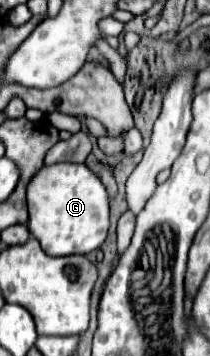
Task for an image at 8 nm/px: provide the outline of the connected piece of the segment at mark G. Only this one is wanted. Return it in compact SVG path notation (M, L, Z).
M85 164L43 166L27 184L29 232L49 256L89 254L99 248L109 230L109 196L101 180Z

